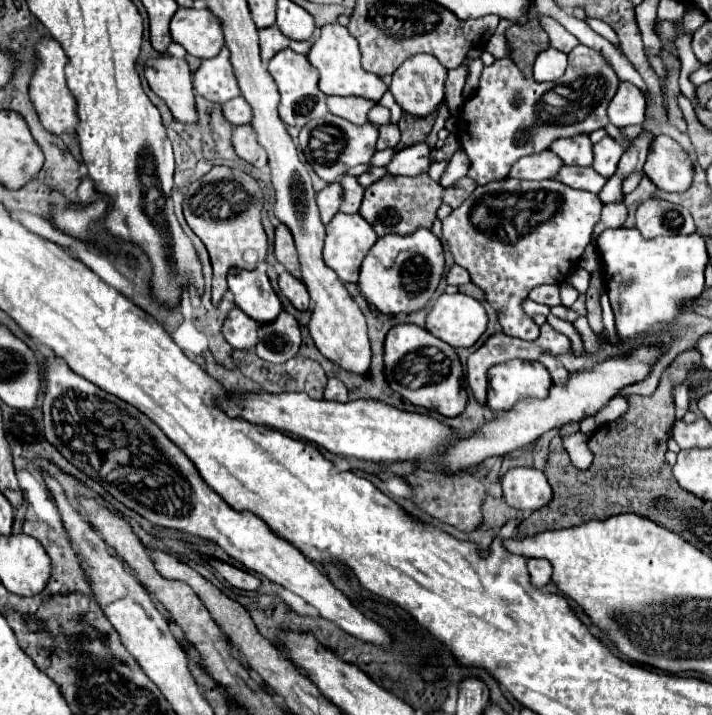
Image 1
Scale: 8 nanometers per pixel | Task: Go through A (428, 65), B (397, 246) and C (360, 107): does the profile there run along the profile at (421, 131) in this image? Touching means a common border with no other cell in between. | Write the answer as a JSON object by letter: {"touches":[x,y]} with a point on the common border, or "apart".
{"A":{"touches":[419,116]},"B":"apart","C":"apart"}

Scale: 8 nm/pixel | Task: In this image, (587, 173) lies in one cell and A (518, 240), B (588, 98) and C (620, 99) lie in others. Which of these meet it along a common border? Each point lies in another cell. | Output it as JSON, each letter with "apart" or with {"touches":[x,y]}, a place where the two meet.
{"A":{"touches":[574,188]},"B":"apart","C":"apart"}

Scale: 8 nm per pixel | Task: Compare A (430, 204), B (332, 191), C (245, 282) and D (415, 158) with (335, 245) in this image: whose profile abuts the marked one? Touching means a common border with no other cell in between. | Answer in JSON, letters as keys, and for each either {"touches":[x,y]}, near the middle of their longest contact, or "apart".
{"A":{"touches":[368,224]},"B":{"touches":[331,218]},"C":"apart","D":"apart"}

